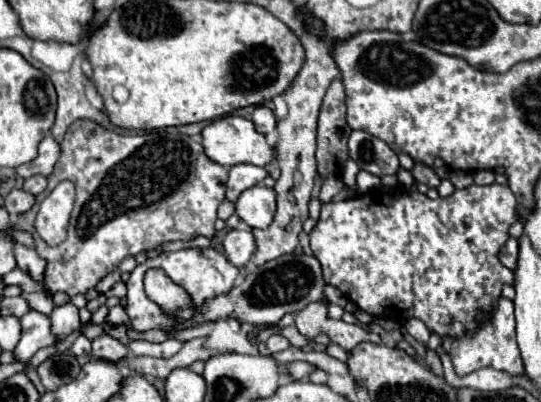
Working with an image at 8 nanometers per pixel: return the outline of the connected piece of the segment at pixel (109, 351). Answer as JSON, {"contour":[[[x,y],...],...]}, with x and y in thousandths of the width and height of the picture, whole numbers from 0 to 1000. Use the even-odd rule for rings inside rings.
{"contour":[[[183,836],[172,846],[172,871],[168,871],[172,891],[194,891],[194,896],[216,900],[235,881],[238,881],[238,866],[205,836]]]}

